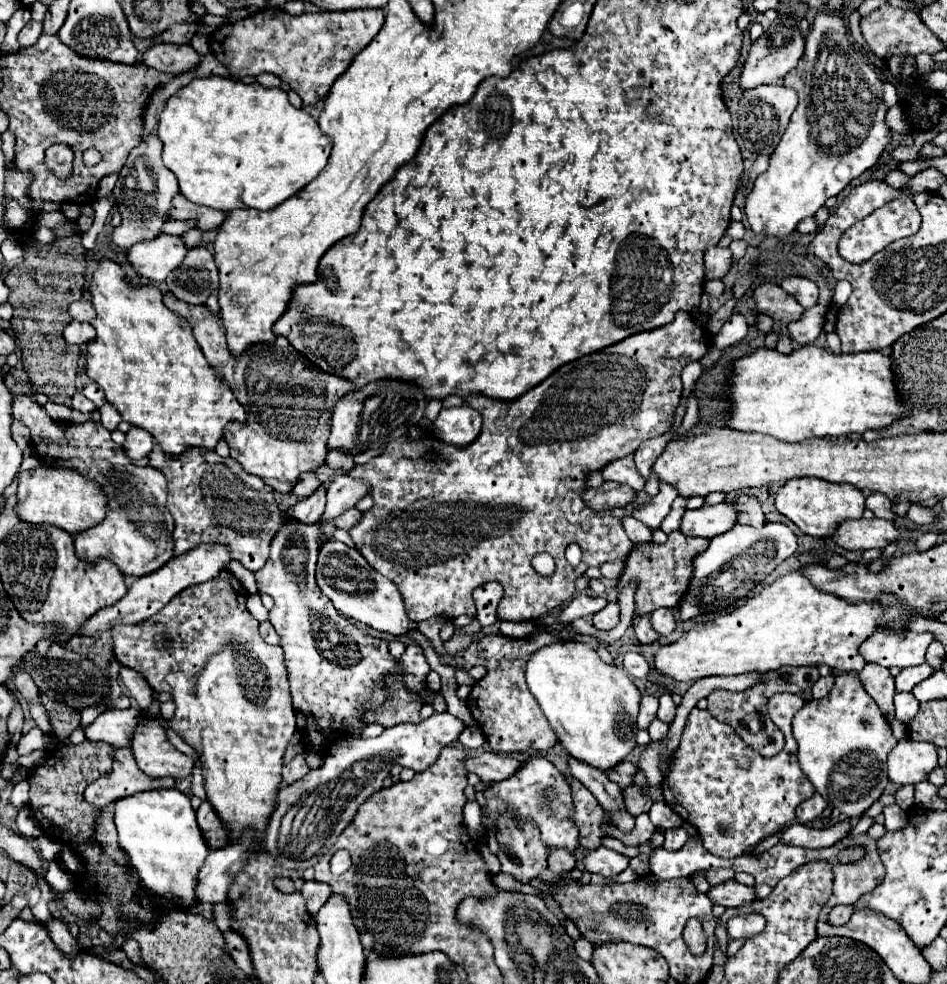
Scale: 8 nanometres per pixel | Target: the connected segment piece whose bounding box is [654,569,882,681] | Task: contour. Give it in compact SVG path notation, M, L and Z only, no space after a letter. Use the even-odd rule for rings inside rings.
M794 569L794 571L786 573L786 575L782 575L780 579L776 579L774 583L765 586L758 595L744 600L741 604L738 604L738 606L730 609L730 611L726 611L726 613L716 613L716 615L708 617L708 619L698 621L690 631L686 631L686 633L684 633L680 639L676 639L674 643L662 645L662 647L656 651L656 655L654 655L654 667L656 667L658 673L662 673L662 675L666 675L666 677L670 677L670 679L674 679L674 681L696 681L696 679L710 677L710 675L742 675L742 673L750 673L750 671L768 673L768 671L780 669L780 667L784 667L784 665L822 665L822 663L824 663L824 665L828 665L830 669L838 669L838 671L846 671L846 673L848 673L848 671L860 671L860 669L866 665L866 661L860 657L858 647L860 647L860 643L862 643L866 637L870 637L870 635L878 629L880 623L882 623L882 609L880 609L880 605L876 605L876 603L874 603L874 605L872 605L872 603L858 603L858 605L852 605L852 603L848 603L848 601L844 601L844 599L840 599L840 597L834 597L834 595L828 595L828 593L820 593L820 591L814 589L812 583L802 575L802 569Z

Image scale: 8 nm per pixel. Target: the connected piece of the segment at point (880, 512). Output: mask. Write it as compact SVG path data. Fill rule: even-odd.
M870 493L868 497L866 497L866 507L874 513L874 517L882 517L882 519L890 519L890 521L894 521L894 513L892 513L892 503L884 497L884 495L880 495L880 493Z

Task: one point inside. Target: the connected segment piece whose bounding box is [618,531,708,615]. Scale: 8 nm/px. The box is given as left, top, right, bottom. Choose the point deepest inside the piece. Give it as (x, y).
(662, 571)

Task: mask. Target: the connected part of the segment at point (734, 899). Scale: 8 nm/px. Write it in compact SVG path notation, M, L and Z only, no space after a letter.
M726 881L722 885L716 885L708 893L712 903L724 905L724 907L742 907L752 901L756 901L756 889L740 885L738 881Z

